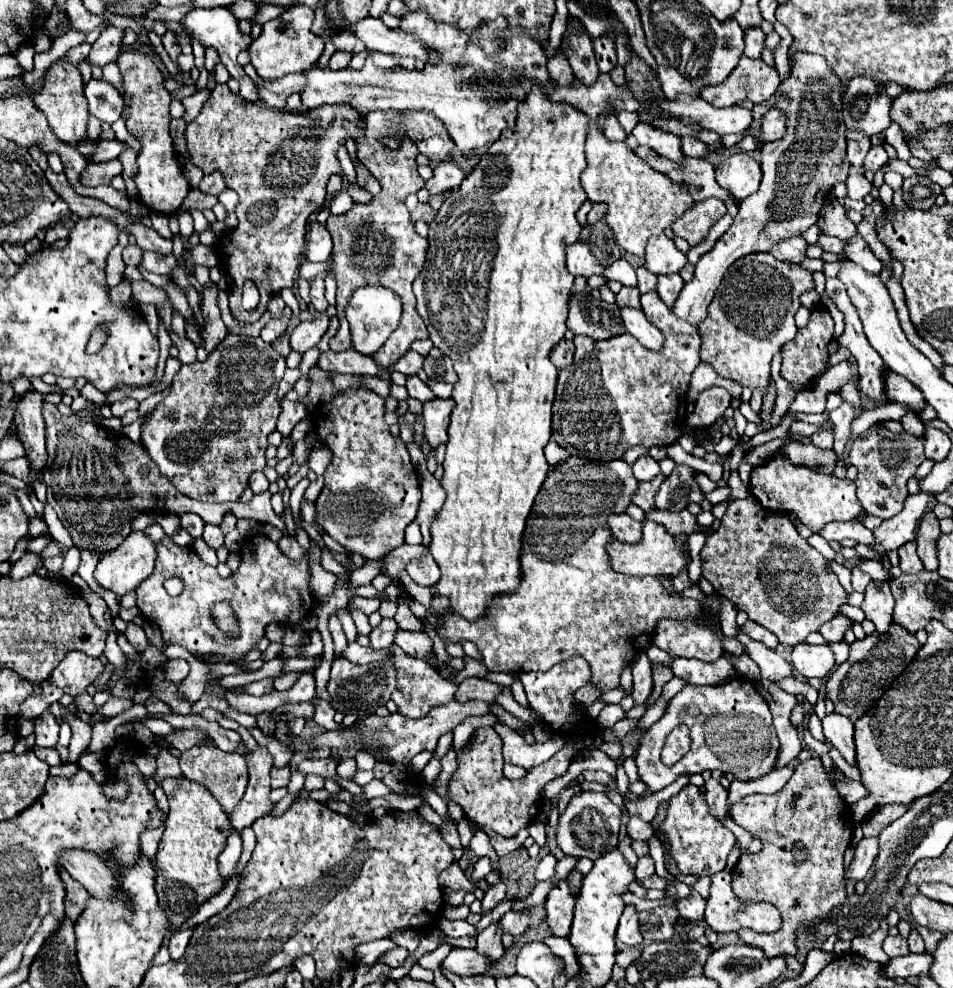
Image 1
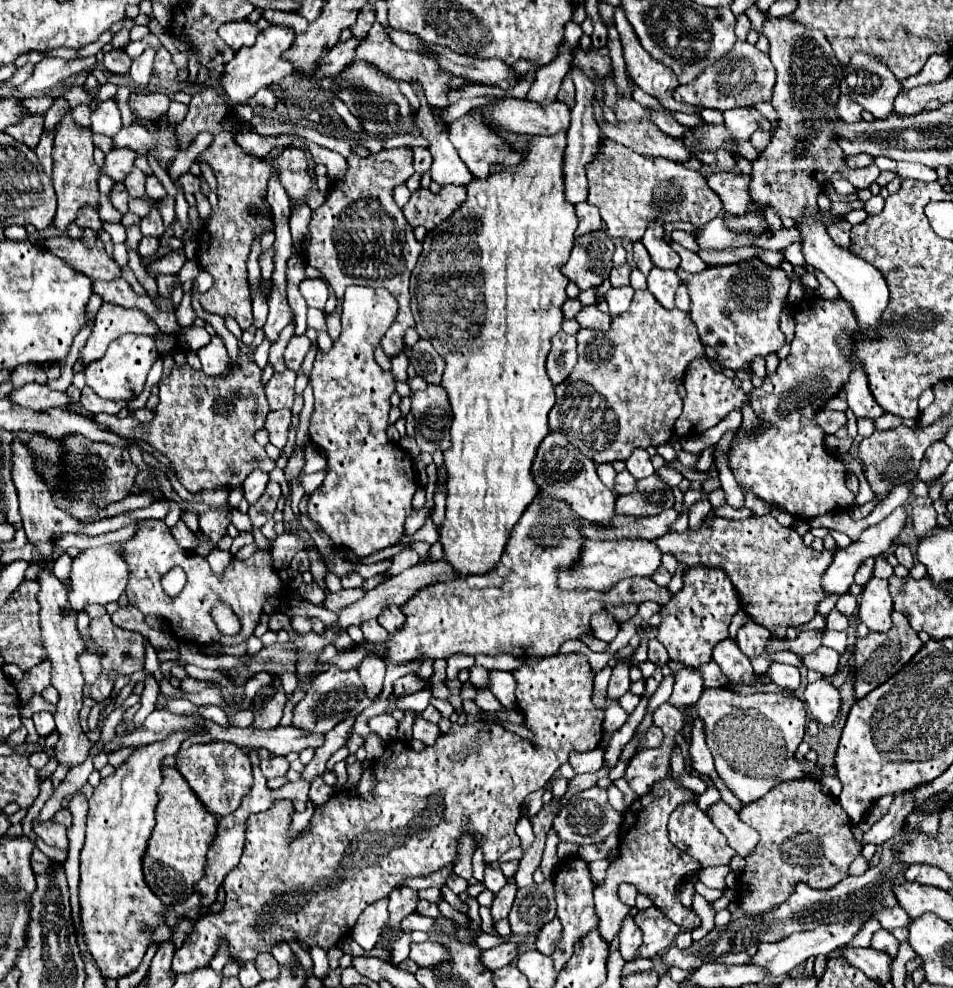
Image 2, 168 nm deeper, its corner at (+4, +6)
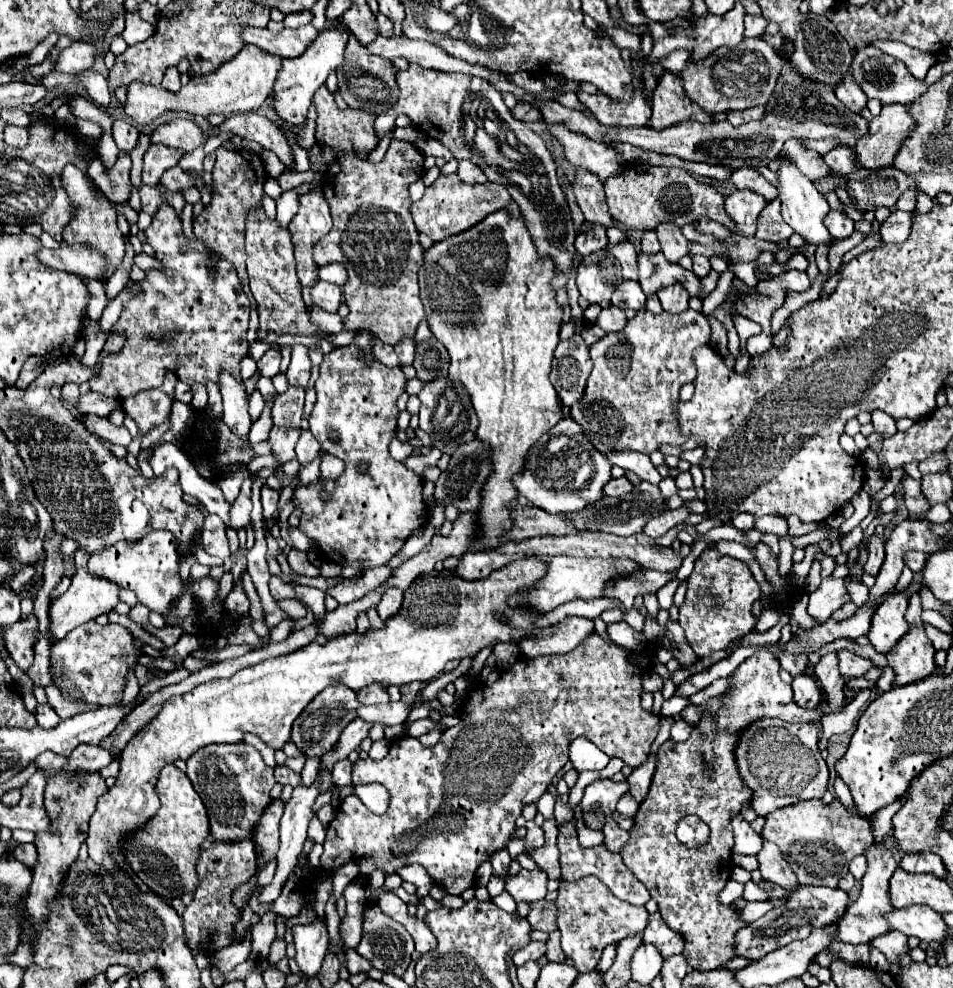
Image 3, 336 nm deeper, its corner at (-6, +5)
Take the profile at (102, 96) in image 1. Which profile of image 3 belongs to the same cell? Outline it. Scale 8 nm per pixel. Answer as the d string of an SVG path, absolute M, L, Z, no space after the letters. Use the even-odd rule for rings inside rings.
M117 118L113 122L113 140L121 152L129 152L137 144L137 136L139 136L139 130L127 120Z

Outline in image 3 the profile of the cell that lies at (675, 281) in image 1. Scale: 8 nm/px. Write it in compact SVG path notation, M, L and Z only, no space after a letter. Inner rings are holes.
M675 284L675 286L667 286L667 290L659 290L659 300L661 300L661 306L665 312L671 312L671 314L681 314L683 310L689 308L689 294L687 290L683 290L683 286Z

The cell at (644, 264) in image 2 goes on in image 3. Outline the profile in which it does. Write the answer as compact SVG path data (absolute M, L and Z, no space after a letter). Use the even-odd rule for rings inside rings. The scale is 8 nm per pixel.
M653 230L645 232L643 240L641 240L641 252L643 254L657 254L659 250L661 250L661 246L659 246L659 240L657 240L655 232Z

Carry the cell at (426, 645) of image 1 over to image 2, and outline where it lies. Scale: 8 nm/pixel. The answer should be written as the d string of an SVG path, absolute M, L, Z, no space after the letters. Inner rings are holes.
M391 605L391 607L385 607L381 611L377 621L379 621L381 627L385 627L389 633L393 633L393 629L399 629L403 625L405 617L403 617L403 613L401 613L401 609L397 605Z

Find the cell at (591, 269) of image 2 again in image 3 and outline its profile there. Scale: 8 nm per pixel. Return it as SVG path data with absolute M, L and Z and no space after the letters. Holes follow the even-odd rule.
M609 250L595 252L583 258L583 262L579 264L577 288L581 296L591 304L611 300L611 294L621 282L623 276L619 274L619 262L611 258Z

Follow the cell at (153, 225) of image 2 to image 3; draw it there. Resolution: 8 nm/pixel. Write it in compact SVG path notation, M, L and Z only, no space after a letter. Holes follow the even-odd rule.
M159 206L159 210L153 216L151 226L145 230L145 236L147 236L147 242L153 246L155 256L163 262L163 270L149 270L147 278L139 282L141 292L135 294L125 304L121 318L111 328L111 332L125 332L127 342L119 354L111 354L101 362L99 376L89 380L91 390L103 396L127 398L135 392L161 386L165 370L171 370L179 380L187 384L191 382L205 384L207 380L217 382L221 368L239 376L239 370L241 370L239 362L247 354L247 348L249 348L249 342L245 338L247 322L249 322L249 300L245 292L241 290L237 272L231 266L231 262L219 260L215 264L217 276L209 278L209 252L199 240L195 242L185 240L181 222L177 220L173 206Z

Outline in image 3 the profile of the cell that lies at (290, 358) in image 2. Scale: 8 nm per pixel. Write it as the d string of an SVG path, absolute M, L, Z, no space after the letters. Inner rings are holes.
M293 346L293 352L291 352L291 364L289 364L289 370L287 370L287 380L289 384L295 384L295 386L307 386L309 382L309 376L311 376L311 360L309 360L309 348L307 346Z

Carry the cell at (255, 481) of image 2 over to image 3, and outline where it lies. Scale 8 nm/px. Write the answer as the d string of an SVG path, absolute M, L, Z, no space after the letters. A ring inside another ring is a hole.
M263 486L263 490L261 490L261 502L263 502L263 516L265 516L265 520L271 520L277 514L279 494L273 488Z

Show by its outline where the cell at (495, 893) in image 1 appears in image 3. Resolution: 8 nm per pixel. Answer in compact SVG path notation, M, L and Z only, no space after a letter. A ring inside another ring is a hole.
M503 848L503 850L499 850L499 852L495 852L495 854L491 854L491 866L493 866L493 872L495 872L495 876L501 876L501 878L509 878L509 864L511 864L511 856L509 856L509 852L507 852L507 848Z

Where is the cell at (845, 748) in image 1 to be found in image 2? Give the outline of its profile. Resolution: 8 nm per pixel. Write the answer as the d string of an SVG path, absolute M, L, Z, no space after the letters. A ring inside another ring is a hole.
M819 679L807 685L805 703L821 725L833 725L839 713L841 699L839 699L839 691L833 685L829 685L825 679Z

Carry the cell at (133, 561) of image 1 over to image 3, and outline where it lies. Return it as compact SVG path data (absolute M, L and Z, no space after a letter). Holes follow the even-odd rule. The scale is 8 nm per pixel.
M79 566L77 572L73 574L73 582L67 588L65 594L55 598L51 602L51 634L53 640L65 638L73 628L97 618L99 614L107 614L119 604L119 592L121 586L115 586L115 582L107 582L107 578L97 578L87 570L87 566Z

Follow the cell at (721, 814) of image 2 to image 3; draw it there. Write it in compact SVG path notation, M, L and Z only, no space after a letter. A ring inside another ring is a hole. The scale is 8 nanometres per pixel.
M763 840L763 848L757 854L757 858L759 858L759 872L765 880L771 880L781 888L791 888L791 890L797 888L797 878L793 870L789 868L789 864L785 862L785 858L781 856L779 848L773 842Z

